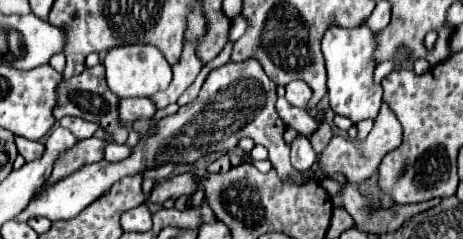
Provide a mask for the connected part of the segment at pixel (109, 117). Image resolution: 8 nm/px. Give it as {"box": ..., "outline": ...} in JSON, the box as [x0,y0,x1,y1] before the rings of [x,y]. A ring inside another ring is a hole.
{"box":[53,65,127,143],"outline":[[[95,65],[91,69],[85,69],[83,73],[79,73],[77,77],[65,79],[61,83],[61,91],[59,91],[59,105],[57,111],[53,113],[55,119],[61,119],[65,115],[73,115],[73,117],[81,117],[85,121],[97,123],[101,129],[105,129],[111,137],[111,141],[115,143],[125,143],[127,141],[127,127],[121,123],[119,119],[119,97],[115,93],[109,91],[109,87],[105,85],[105,71],[103,65]]]}

